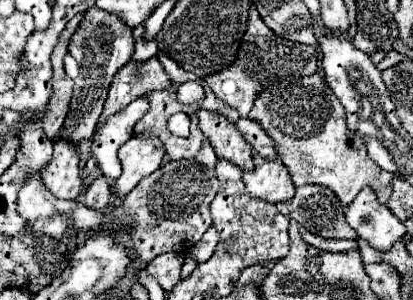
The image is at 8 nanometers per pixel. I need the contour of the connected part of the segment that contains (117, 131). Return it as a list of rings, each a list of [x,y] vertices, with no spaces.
[[[140,95],[124,111],[110,117],[108,123],[94,135],[92,153],[106,179],[114,181],[120,175],[118,149],[134,135],[134,125],[148,113],[148,109],[150,101],[146,99],[146,95]]]

